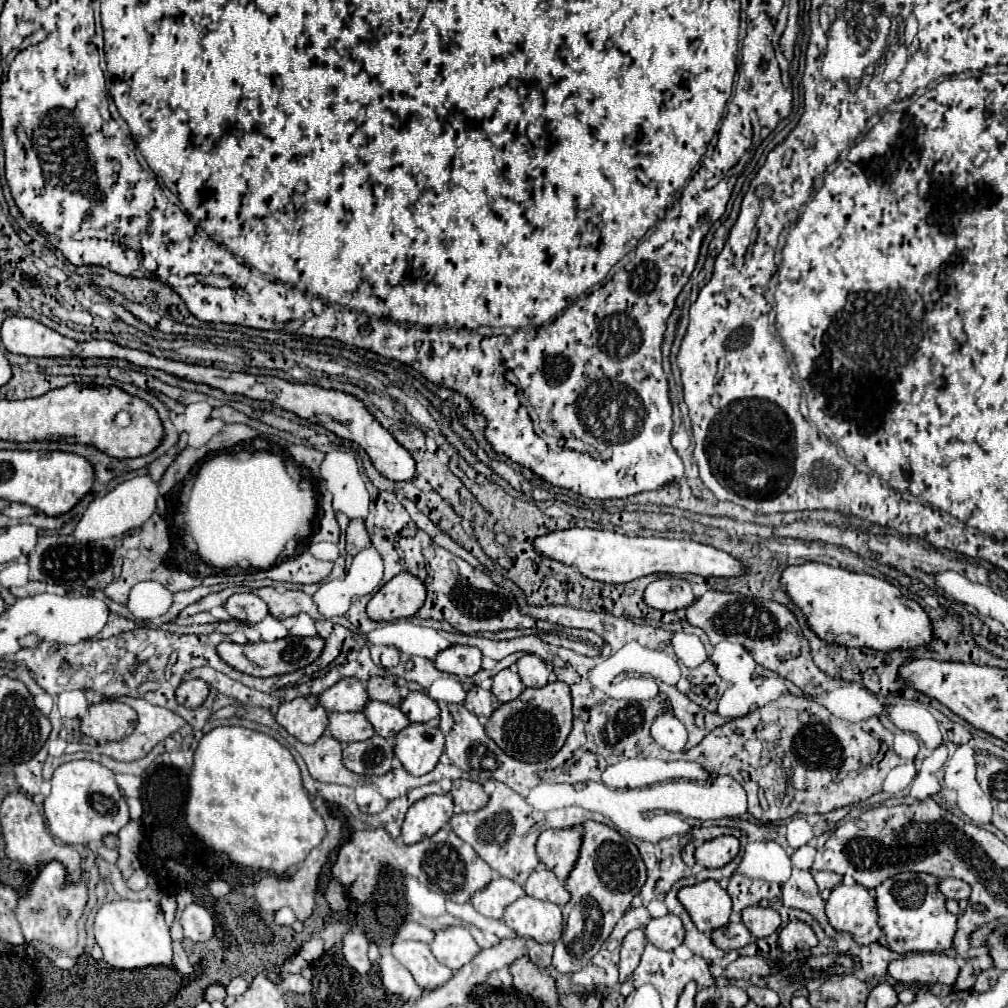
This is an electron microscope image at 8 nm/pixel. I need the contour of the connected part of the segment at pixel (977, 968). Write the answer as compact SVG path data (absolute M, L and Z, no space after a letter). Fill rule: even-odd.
M989 955L968 959L960 969L956 983L952 985L954 991L971 990L977 976L984 970L992 967L992 959Z

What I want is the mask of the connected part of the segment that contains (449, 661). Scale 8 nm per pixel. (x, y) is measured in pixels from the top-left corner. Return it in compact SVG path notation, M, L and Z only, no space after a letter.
M452 645L436 657L434 665L444 673L470 677L482 669L482 653L476 647Z

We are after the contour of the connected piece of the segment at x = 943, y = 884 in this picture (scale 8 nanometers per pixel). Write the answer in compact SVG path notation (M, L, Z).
M940 879L938 881L938 889L948 899L956 899L958 901L958 899L968 899L970 897L970 887L960 879Z

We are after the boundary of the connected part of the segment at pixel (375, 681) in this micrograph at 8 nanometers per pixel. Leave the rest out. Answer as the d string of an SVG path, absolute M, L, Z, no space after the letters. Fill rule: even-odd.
M370 677L366 689L368 689L370 699L384 701L384 703L390 703L390 705L400 705L402 703L402 695L398 693L398 687L384 677Z

